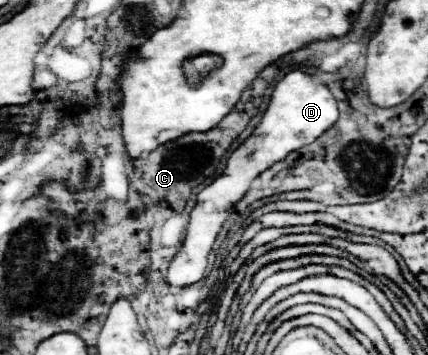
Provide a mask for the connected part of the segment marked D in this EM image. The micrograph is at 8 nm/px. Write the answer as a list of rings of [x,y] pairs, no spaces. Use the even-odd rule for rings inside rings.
[[[303,71],[287,73],[277,83],[271,95],[269,107],[261,123],[255,127],[253,135],[241,147],[233,151],[233,155],[226,163],[225,173],[199,193],[197,205],[191,211],[185,243],[181,245],[181,251],[175,255],[175,259],[169,265],[169,273],[167,273],[169,285],[185,287],[185,285],[201,281],[205,275],[207,257],[217,239],[217,233],[221,231],[221,225],[227,221],[229,211],[233,211],[233,205],[237,205],[237,201],[247,193],[253,177],[269,169],[273,163],[283,161],[291,151],[297,151],[313,143],[321,133],[325,133],[329,127],[335,125],[337,117],[339,117],[337,101],[325,85],[315,83],[313,77]]]

